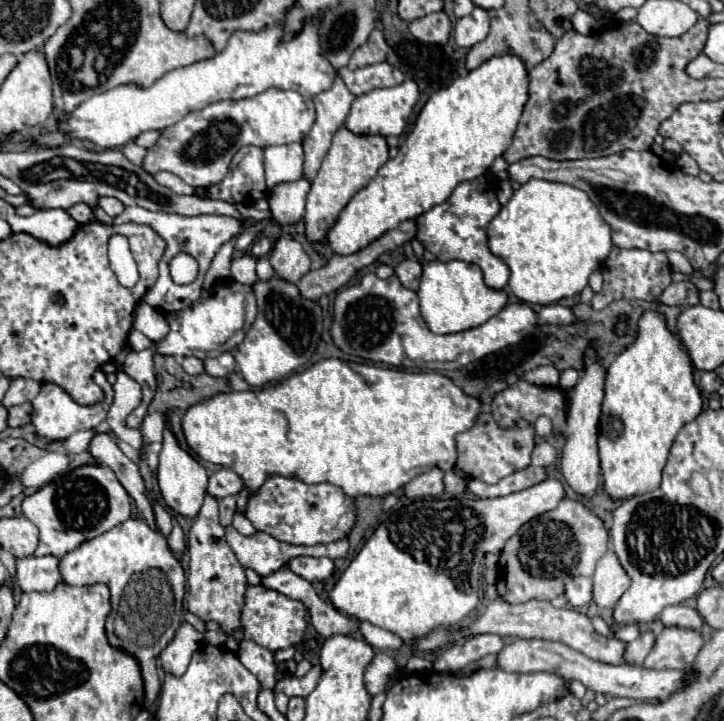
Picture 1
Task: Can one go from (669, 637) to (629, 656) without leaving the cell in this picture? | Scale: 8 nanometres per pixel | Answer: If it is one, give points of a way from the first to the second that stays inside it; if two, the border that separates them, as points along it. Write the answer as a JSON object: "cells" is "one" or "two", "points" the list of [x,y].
{"cells":"two","points":[[642,665],[644,663],[644,660],[646,659],[646,656],[648,656],[648,654],[652,651],[652,648],[654,647],[656,639],[656,630]]}

